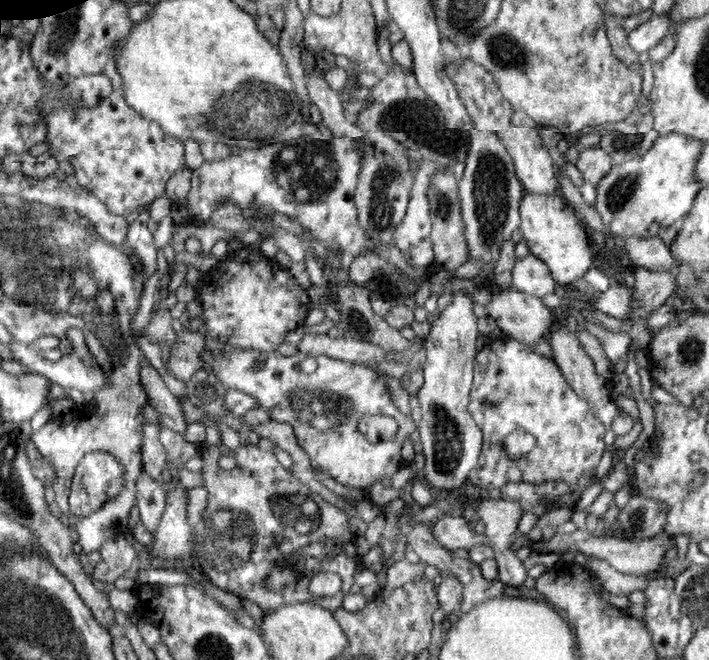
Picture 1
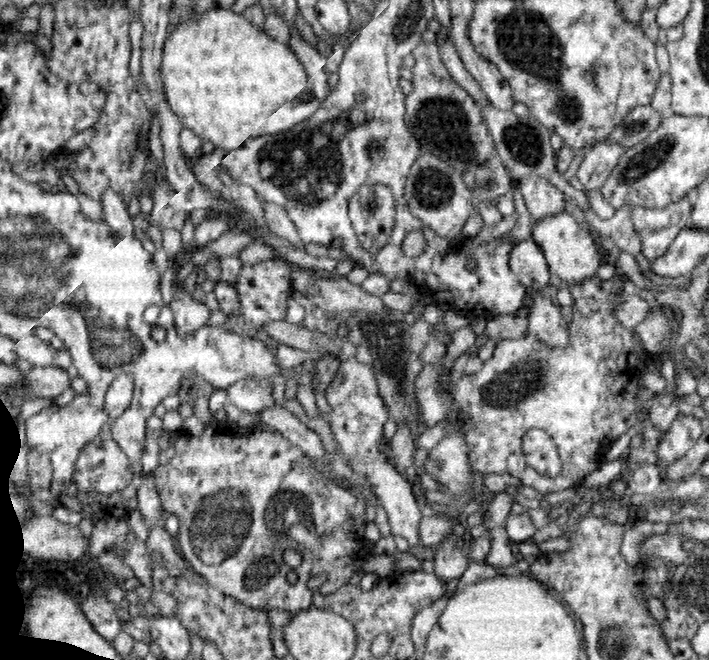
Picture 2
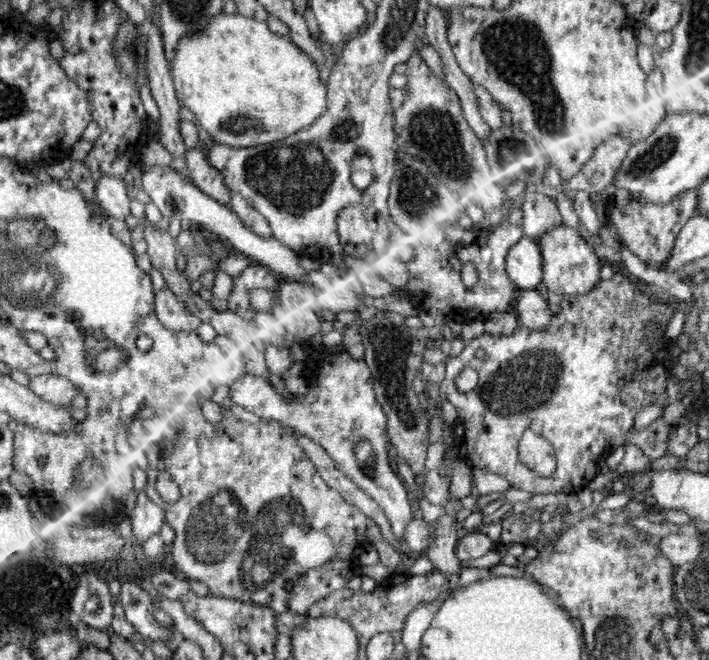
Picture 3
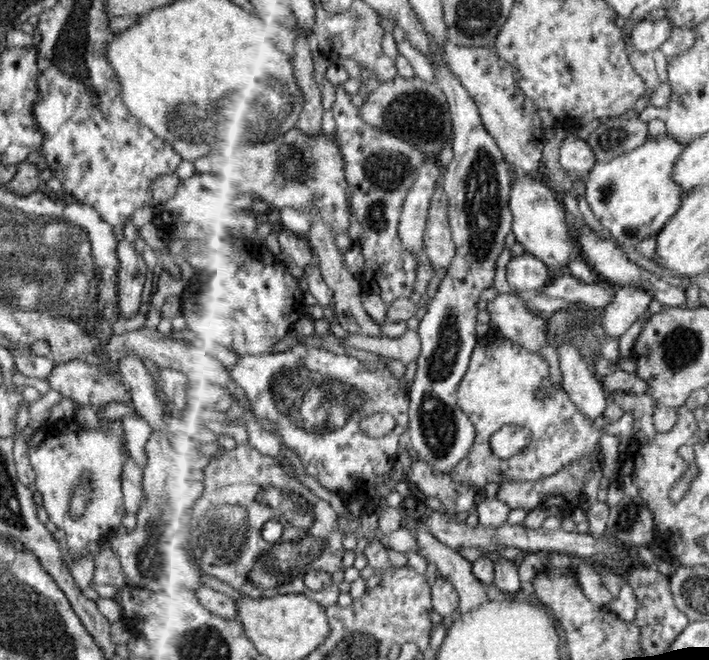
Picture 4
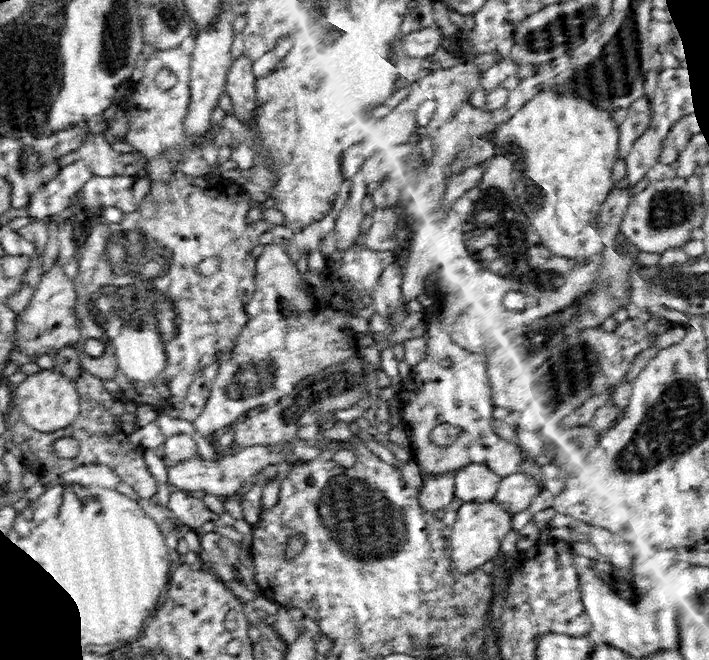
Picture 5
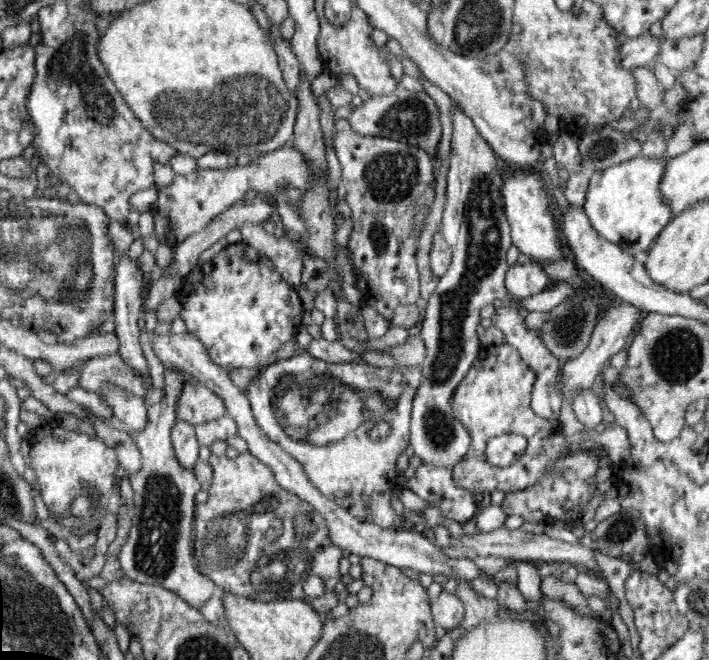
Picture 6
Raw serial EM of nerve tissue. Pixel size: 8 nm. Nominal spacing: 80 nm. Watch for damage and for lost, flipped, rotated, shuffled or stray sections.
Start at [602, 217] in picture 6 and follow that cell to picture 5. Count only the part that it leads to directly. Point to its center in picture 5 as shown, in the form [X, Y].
[639, 619]

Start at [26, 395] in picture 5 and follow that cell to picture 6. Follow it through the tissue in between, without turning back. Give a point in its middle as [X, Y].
[279, 635]

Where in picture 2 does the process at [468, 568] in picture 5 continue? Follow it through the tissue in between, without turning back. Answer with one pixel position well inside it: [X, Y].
[572, 255]

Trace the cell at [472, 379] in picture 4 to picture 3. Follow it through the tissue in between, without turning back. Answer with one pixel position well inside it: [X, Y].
[580, 382]

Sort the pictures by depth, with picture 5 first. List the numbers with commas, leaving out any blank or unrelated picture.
5, 3, 2, 1, 4, 6

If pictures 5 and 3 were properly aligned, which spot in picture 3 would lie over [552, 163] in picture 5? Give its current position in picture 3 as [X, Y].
[257, 90]

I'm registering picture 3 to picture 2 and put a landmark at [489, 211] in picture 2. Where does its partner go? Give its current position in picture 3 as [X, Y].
[486, 214]

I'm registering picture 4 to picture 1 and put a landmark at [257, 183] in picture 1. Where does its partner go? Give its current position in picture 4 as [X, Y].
[246, 177]

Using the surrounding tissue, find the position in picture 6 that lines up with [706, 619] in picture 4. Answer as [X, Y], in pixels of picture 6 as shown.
[705, 625]

